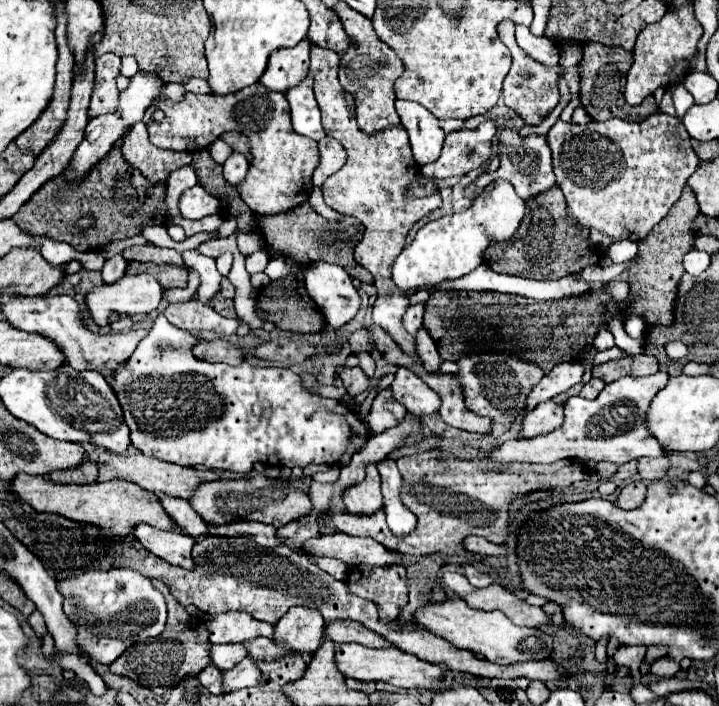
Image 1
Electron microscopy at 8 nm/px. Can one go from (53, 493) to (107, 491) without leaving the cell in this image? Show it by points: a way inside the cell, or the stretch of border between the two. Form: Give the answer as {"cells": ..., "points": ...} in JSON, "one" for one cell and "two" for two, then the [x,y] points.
{"cells":"one","points":[[80,492]]}

